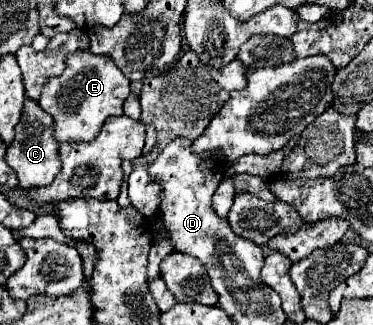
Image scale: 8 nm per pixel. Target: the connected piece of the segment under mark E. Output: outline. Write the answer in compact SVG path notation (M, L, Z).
M76 51L68 55L66 69L58 77L50 77L38 99L40 107L56 121L56 141L88 141L100 133L108 117L124 115L124 101L130 95L130 81L116 67L112 57L94 55L90 51Z

